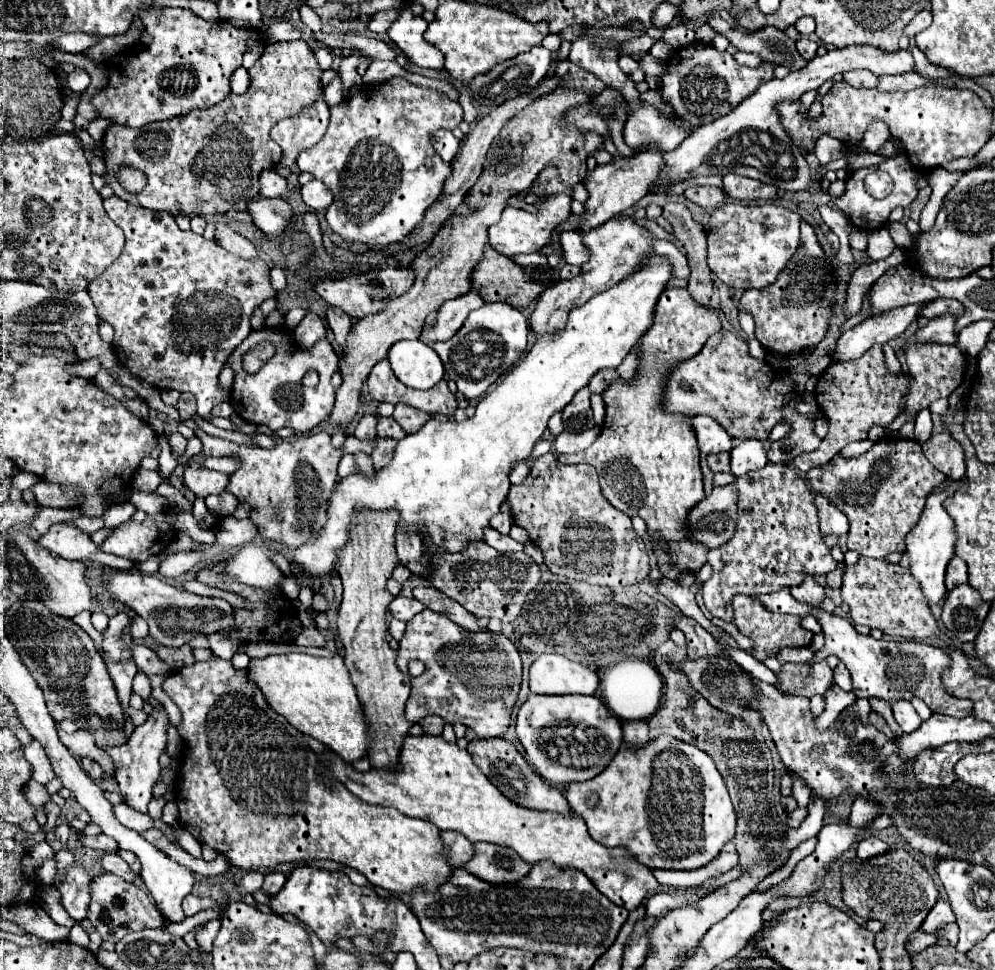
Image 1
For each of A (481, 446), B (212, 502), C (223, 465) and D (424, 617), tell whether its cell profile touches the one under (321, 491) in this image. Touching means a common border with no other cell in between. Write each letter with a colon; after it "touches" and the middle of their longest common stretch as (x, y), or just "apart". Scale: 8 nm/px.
A: touches (322, 524)
B: touches (233, 494)
C: touches (224, 456)
D: apart

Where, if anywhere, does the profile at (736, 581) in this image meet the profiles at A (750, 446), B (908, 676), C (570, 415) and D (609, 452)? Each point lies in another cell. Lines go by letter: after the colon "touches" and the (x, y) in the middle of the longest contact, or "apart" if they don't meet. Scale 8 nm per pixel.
A: touches (751, 471)
B: touches (802, 580)
C: apart
D: touches (706, 555)

